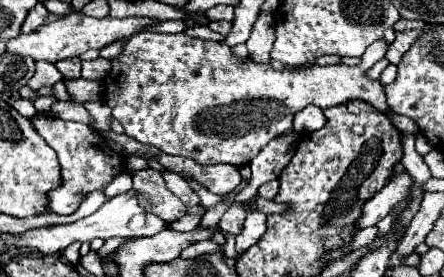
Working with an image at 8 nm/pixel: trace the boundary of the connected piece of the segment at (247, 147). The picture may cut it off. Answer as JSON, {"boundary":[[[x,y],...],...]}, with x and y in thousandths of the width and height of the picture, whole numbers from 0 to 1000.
{"boundary":[[[327,116],[291,137],[291,152],[277,159],[277,188],[250,217],[255,245],[232,289],[236,368],[255,397],[255,426],[282,462],[282,484],[318,520],[349,527],[372,556],[435,570],[453,592],[552,599],[597,520],[646,469],[660,469],[660,419],[696,375],[732,397],[791,361],[813,361],[863,412],[885,412],[867,368],[863,303],[827,274],[827,253],[867,195],[867,173],[867,144],[831,166],[813,231],[804,238],[687,238],[642,245],[628,260],[615,253],[610,231],[579,231],[561,209],[534,209],[502,152],[430,137],[421,123]]]}

